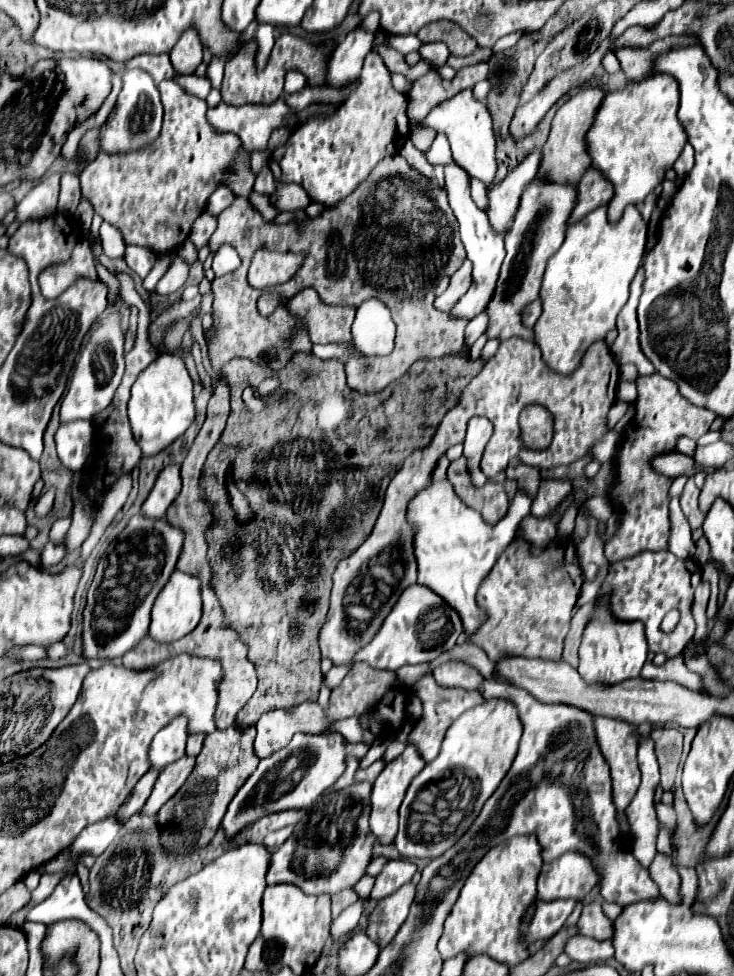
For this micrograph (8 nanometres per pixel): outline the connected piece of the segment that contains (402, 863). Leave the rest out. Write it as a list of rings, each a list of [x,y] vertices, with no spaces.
[[[392,859],[376,877],[374,889],[370,899],[384,899],[386,895],[398,891],[404,883],[410,883],[412,875],[416,873],[416,865],[408,859]]]

